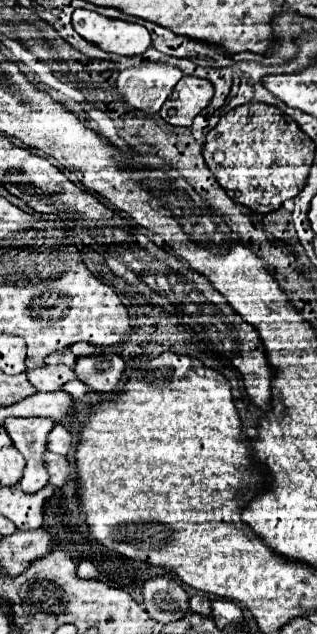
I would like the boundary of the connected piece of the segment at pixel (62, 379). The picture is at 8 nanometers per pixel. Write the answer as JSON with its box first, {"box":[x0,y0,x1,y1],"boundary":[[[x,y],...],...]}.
{"box":[27,364,75,392],"boundary":[[[43,364],[43,368],[27,370],[27,378],[39,392],[53,392],[53,390],[59,390],[65,382],[73,380],[75,372],[65,364],[59,364],[59,366]]]}

